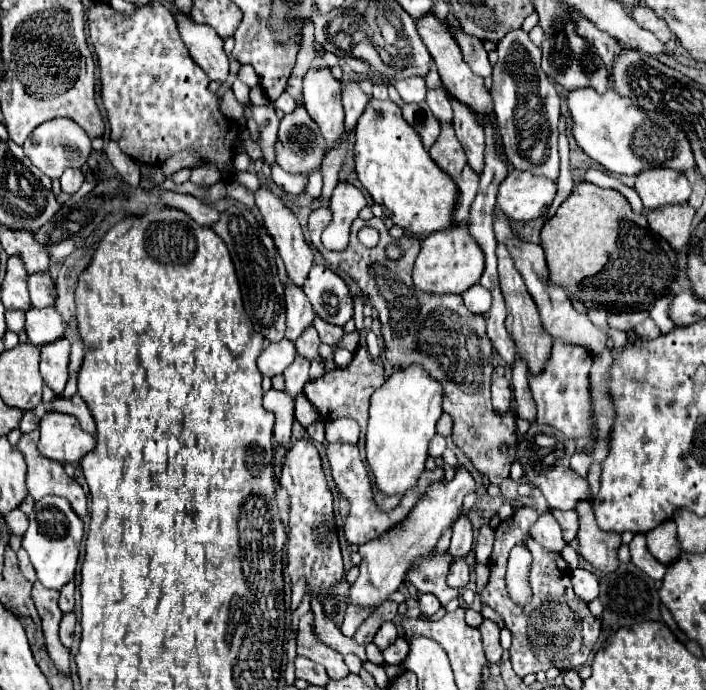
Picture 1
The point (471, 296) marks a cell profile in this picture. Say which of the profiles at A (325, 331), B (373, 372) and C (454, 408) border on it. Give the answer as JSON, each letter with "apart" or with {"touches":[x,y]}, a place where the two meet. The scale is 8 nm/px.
{"A":"apart","B":"apart","C":{"touches":[469,309]}}

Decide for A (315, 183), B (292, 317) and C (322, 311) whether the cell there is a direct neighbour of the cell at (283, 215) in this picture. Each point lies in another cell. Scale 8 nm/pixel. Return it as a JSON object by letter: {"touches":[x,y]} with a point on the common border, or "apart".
{"A":"apart","B":{"touches":[293,281]},"C":{"touches":[307,275]}}

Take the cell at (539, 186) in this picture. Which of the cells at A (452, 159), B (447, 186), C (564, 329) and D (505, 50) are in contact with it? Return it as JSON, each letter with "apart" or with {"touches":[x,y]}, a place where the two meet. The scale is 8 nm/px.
{"A":"apart","B":"apart","C":{"touches":[503,214]},"D":{"touches":[533,173]}}

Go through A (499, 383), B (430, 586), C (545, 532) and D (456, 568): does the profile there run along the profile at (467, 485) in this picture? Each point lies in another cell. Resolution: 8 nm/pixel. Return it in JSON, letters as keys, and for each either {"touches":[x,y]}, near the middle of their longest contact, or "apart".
{"A":"apart","B":{"touches":[414,562]},"C":"apart","D":"apart"}

